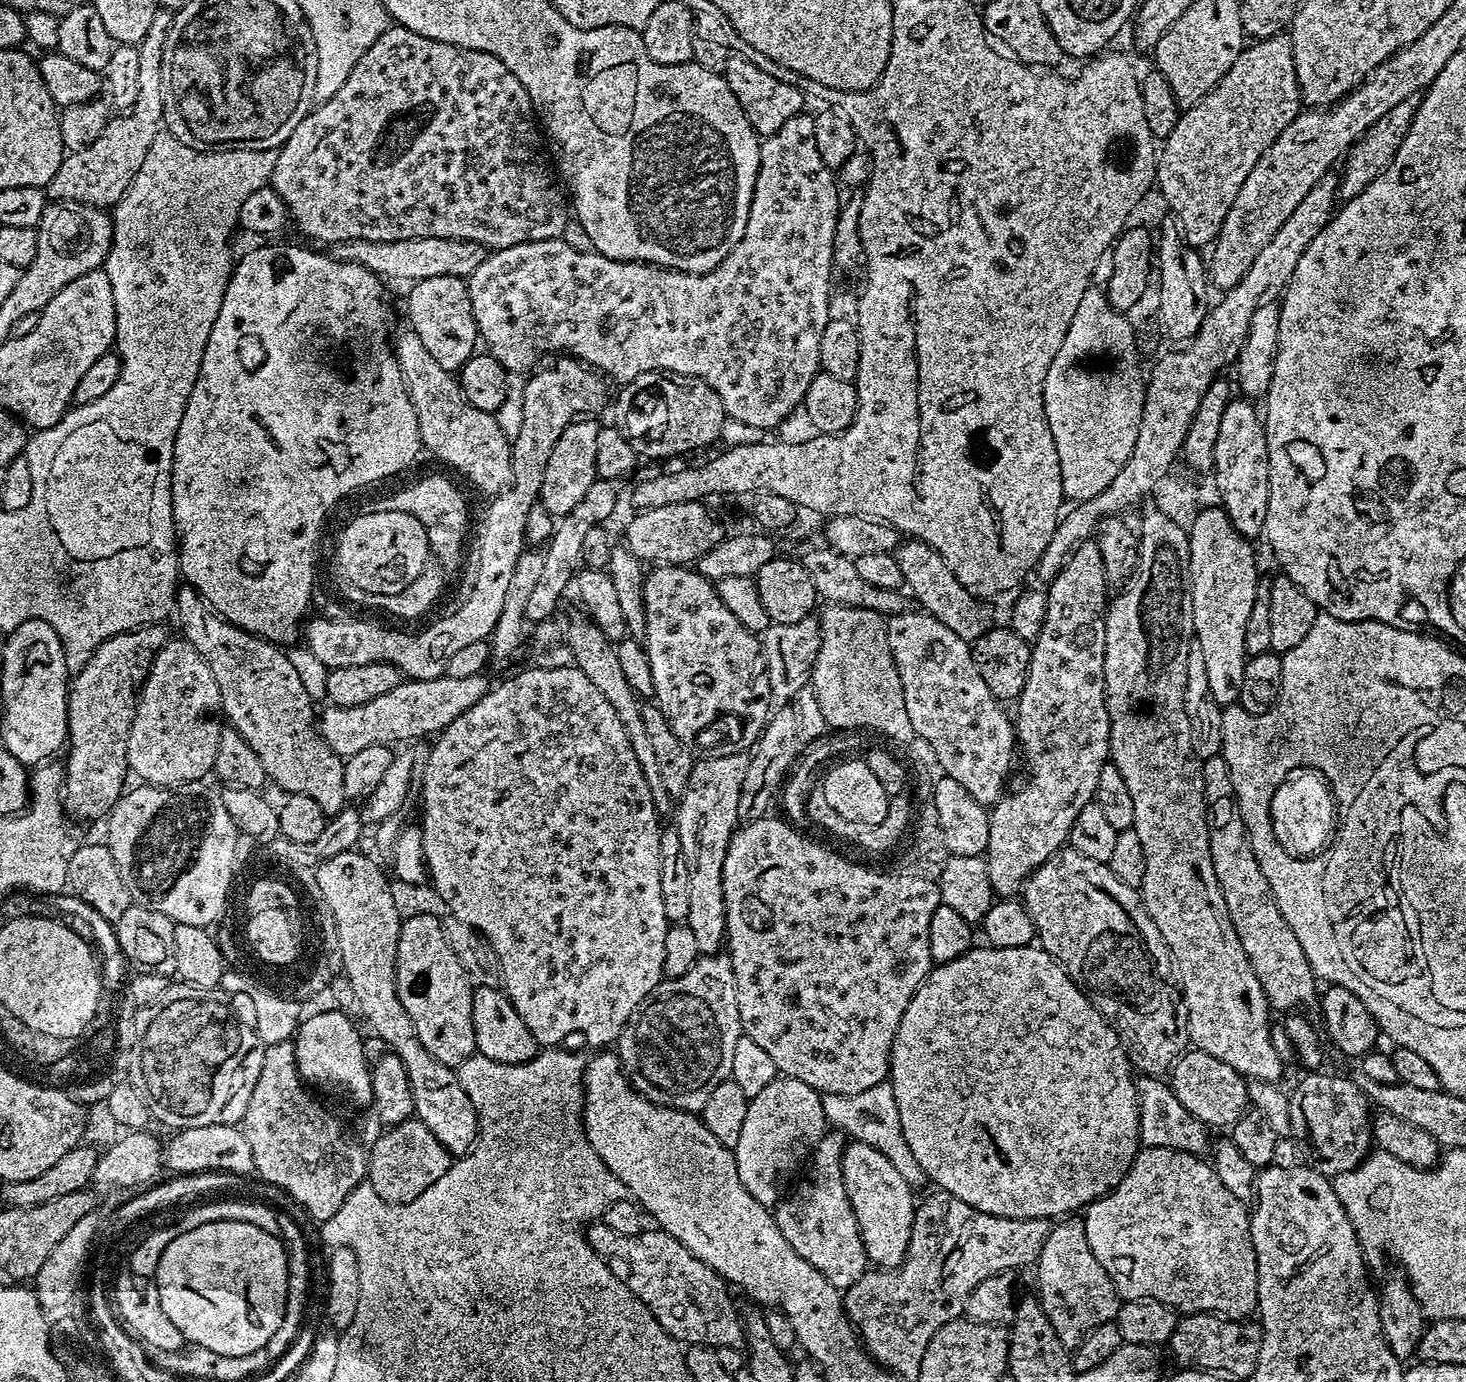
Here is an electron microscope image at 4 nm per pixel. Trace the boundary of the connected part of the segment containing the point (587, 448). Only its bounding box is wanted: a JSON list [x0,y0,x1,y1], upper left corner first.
[538,418,599,518]

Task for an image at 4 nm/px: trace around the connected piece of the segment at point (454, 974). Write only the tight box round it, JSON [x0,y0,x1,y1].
[396,912,476,1066]

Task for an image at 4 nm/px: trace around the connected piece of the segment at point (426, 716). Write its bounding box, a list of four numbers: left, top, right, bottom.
[318,674,490,758]

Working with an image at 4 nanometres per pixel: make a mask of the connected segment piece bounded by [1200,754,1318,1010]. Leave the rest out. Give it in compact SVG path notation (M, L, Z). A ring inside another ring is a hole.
M1223 755L1205 756L1200 773L1204 779L1210 858L1214 862L1218 886L1222 886L1222 898L1226 898L1226 910L1230 910L1230 918L1238 934L1238 942L1242 942L1242 950L1246 950L1246 958L1273 1009L1296 1010L1299 1004L1308 1004L1311 1000L1313 1003L1318 996L1317 977L1310 962L1306 962L1306 954L1302 954L1302 946L1294 930L1290 930L1290 922L1286 922L1286 918L1282 918L1282 910L1278 910L1278 902L1270 890L1270 882L1266 882L1266 874L1262 874L1262 866L1258 866L1258 858L1254 858L1246 822L1234 794L1230 766Z

